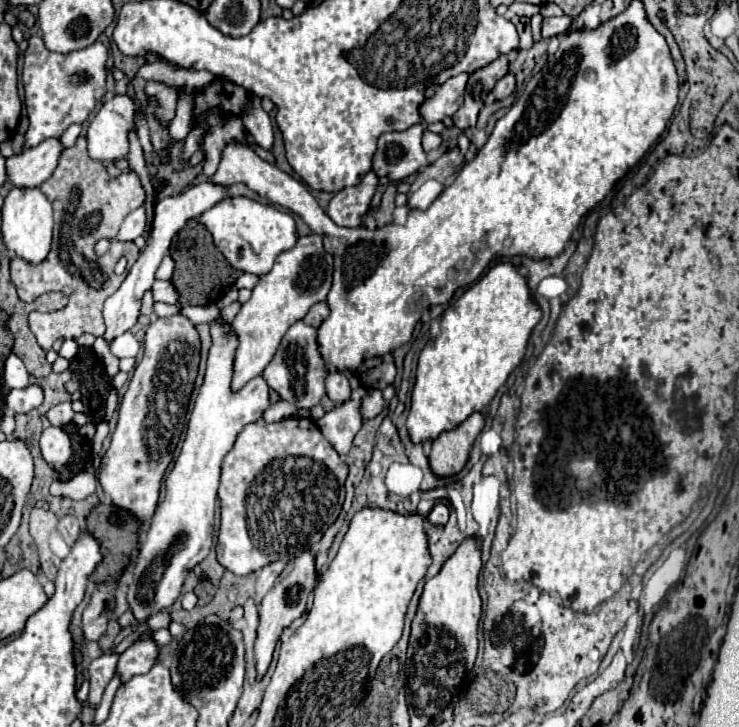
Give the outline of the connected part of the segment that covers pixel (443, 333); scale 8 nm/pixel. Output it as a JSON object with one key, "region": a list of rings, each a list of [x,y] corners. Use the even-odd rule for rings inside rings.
{"region":[[[510,263],[494,265],[480,281],[476,281],[460,299],[456,299],[450,309],[444,311],[440,319],[440,333],[432,339],[430,347],[424,347],[416,367],[416,383],[412,389],[410,415],[406,421],[408,435],[412,443],[434,441],[440,433],[456,429],[472,413],[484,411],[492,401],[496,391],[506,383],[508,375],[518,367],[526,353],[526,345],[532,329],[540,321],[542,313],[538,305],[530,299],[526,277]]]}

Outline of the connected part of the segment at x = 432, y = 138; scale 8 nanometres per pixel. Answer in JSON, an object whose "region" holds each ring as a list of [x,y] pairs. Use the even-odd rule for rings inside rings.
{"region":[[[424,131],[424,137],[422,137],[422,147],[424,151],[432,151],[432,149],[438,149],[442,143],[442,137],[438,133],[432,133],[432,131]]]}

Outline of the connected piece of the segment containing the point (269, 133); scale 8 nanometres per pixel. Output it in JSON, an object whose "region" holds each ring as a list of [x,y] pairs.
{"region":[[[252,95],[250,99],[250,107],[248,111],[242,115],[242,123],[244,127],[250,131],[250,135],[254,137],[254,141],[264,147],[270,149],[274,143],[274,129],[269,114],[260,107],[260,99]]]}

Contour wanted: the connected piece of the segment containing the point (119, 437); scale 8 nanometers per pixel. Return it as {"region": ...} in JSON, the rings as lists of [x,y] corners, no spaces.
{"region":[[[182,313],[158,317],[148,327],[144,357],[136,365],[130,385],[122,397],[112,443],[106,451],[98,477],[104,495],[108,495],[116,507],[126,509],[138,519],[138,535],[150,527],[150,519],[158,505],[162,477],[174,459],[174,449],[186,423],[186,409],[198,375],[198,361],[200,337],[192,321]]]}

